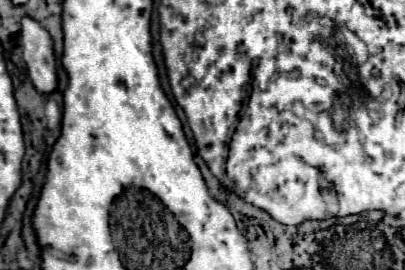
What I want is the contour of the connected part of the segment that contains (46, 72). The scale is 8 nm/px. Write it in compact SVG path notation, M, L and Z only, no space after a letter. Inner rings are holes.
M30 17L22 19L22 45L24 61L28 65L28 75L34 87L48 95L58 89L56 55L50 33Z

